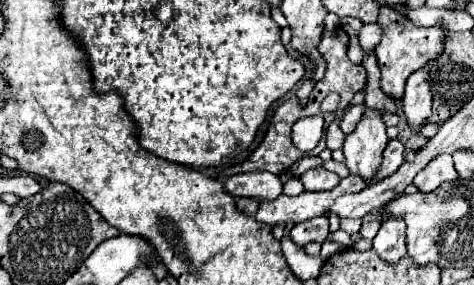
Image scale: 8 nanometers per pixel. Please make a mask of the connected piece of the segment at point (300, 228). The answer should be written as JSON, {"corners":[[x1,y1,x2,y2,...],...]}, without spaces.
{"corners":[[318,216,318,218,312,218,312,220,306,220,306,222,300,222,296,224,292,230,290,230,290,240,304,248,308,242,326,242,328,238,328,218,326,216]]}

